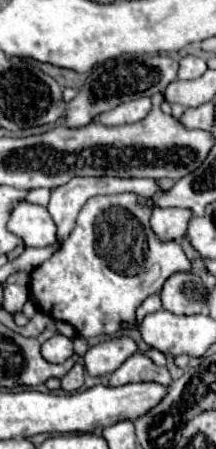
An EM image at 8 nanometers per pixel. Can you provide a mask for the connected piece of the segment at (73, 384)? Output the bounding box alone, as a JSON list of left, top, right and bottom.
[62,362,84,392]

